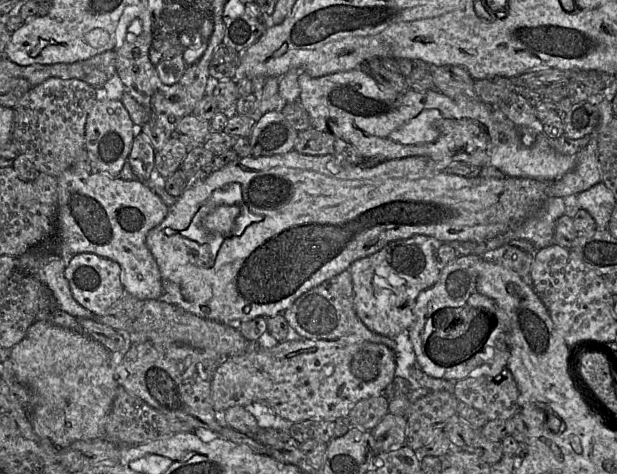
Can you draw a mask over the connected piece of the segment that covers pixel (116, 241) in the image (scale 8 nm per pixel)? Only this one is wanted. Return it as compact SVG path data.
M67 169L57 177L57 236L56 248L31 249L18 257L18 270L36 277L36 272L53 258L69 258L82 252L95 253L99 256L116 261L122 268L122 285L125 293L145 301L164 297L161 275L158 265L146 246L148 232L160 224L168 214L167 206L149 186L139 180L123 180L105 173L76 173Z

